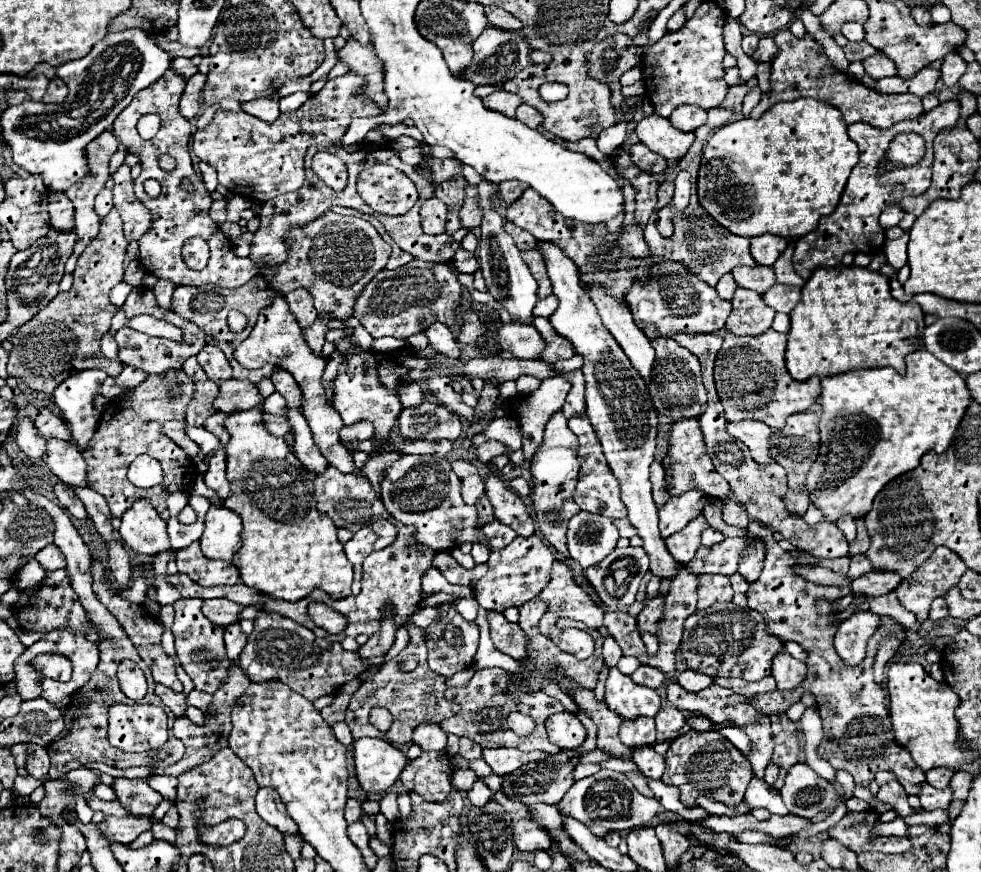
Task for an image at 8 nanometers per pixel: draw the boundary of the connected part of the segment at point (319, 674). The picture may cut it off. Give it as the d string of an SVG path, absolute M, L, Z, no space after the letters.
M259 610L255 628L239 656L239 666L251 682L281 680L309 702L315 702L321 696L335 694L345 682L359 678L365 670L365 660L361 660L357 652L347 652L339 642L317 638L309 628L299 626L281 614Z

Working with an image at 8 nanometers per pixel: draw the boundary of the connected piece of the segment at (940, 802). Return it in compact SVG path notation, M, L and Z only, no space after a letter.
M923 782L921 790L919 790L919 800L921 800L921 808L923 810L937 810L937 808L947 808L951 802L951 790L937 790L931 784Z

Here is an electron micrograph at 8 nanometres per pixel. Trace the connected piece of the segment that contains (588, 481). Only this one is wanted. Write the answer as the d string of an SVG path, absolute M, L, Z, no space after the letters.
M583 414L583 416L571 416L569 418L569 428L579 438L577 460L581 464L579 482L577 482L573 500L579 504L581 510L595 512L595 514L601 514L601 516L607 516L607 518L613 518L613 520L615 518L625 518L627 516L627 508L625 508L625 504L619 498L619 482L613 478L613 474L611 474L611 470L607 466L607 460L603 456L601 444L597 440L597 432L593 432L593 424L589 424L589 418Z

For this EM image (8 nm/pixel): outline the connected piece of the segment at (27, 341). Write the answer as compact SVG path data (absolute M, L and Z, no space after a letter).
M113 208L105 220L101 220L101 232L79 256L73 286L59 300L57 296L41 310L29 324L17 328L11 336L13 350L9 352L7 374L21 378L23 384L35 392L51 394L61 380L77 374L81 370L97 368L109 376L119 376L123 370L121 362L107 360L101 352L101 338L111 326L111 318L117 314L117 306L111 304L109 292L115 284L123 280L123 260L125 260L127 240L123 236L119 212Z

